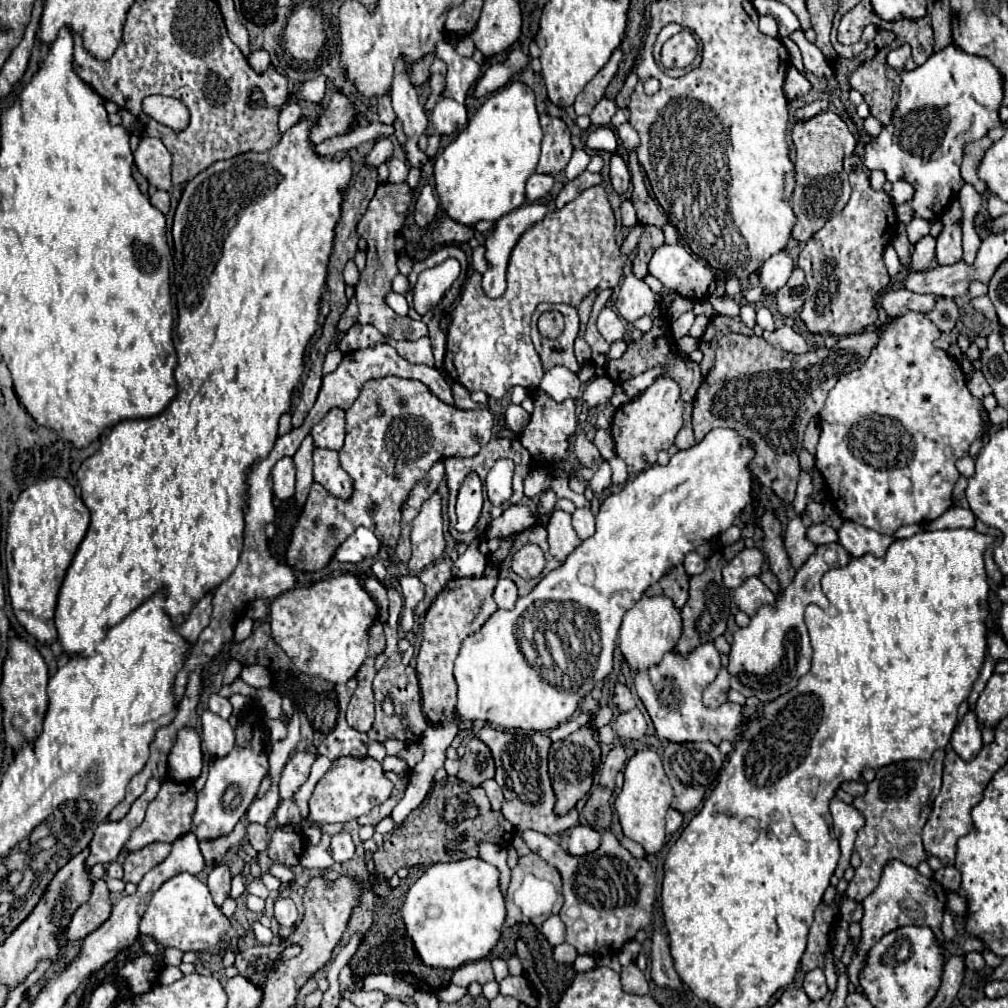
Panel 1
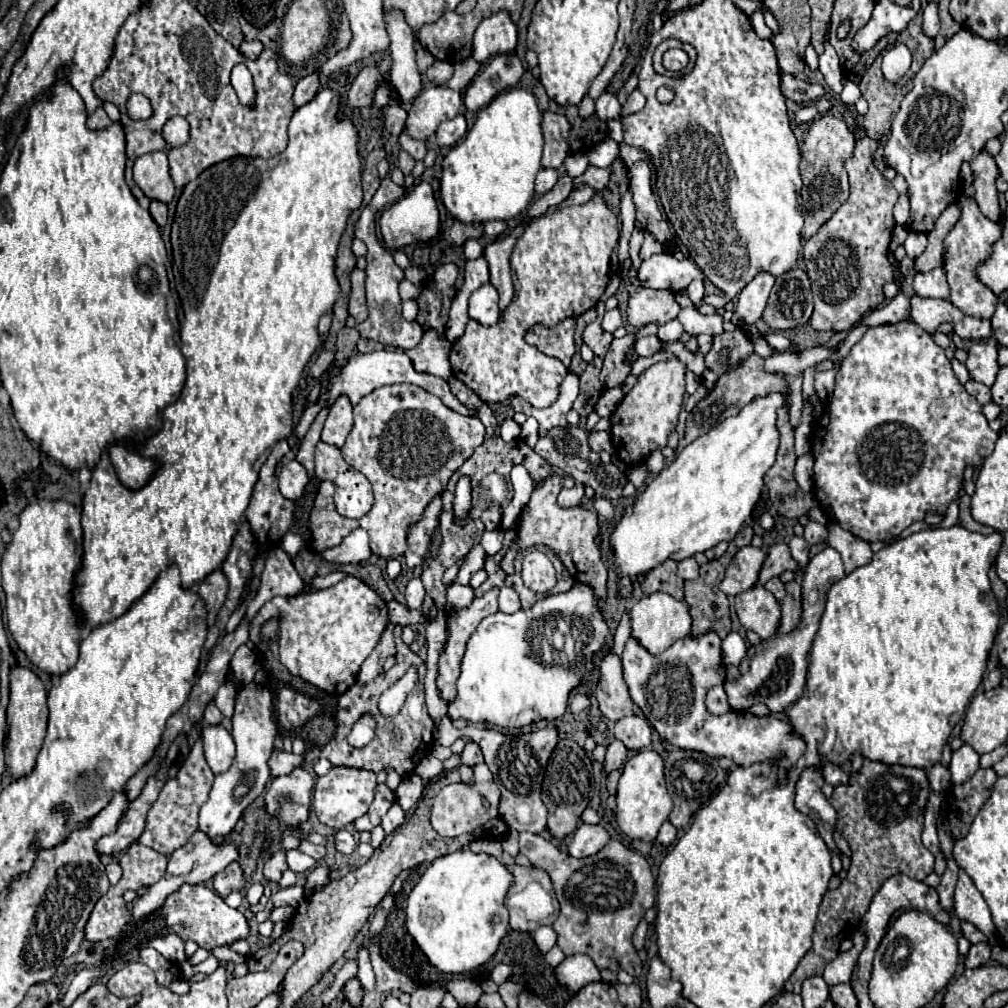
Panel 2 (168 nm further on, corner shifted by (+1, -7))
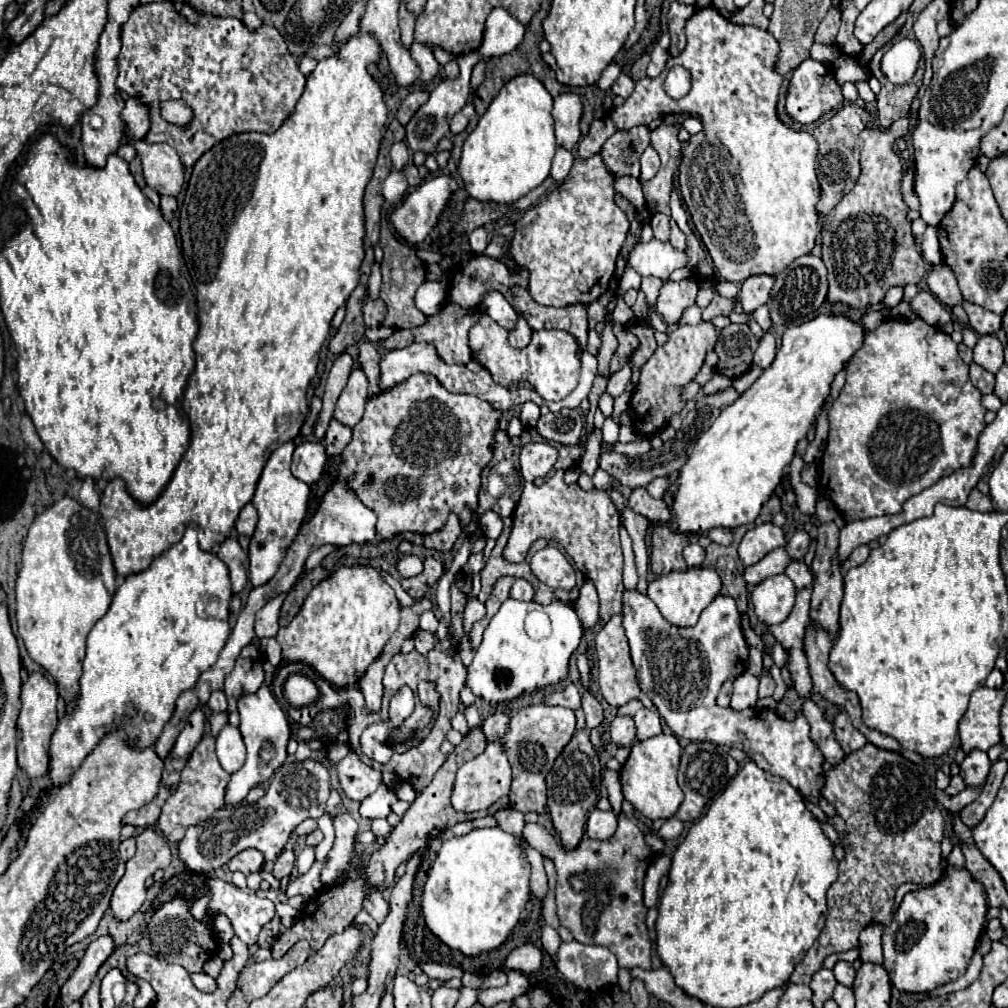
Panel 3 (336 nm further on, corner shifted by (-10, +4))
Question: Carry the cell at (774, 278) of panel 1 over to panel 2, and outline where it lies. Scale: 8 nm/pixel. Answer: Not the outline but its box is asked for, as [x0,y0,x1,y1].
[732,271,774,327]

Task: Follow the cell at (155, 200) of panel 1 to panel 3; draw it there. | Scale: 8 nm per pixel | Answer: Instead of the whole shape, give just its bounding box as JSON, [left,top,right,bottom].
[161,196,177,220]

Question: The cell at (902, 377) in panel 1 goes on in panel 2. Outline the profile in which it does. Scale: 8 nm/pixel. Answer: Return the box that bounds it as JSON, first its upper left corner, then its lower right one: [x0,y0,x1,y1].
[812,321,998,543]

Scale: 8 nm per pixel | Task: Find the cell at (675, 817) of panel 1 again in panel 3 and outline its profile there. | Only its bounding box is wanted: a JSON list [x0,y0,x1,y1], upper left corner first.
[657,816,683,840]

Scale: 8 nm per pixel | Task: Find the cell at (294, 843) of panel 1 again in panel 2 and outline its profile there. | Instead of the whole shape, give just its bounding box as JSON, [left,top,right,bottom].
[264,851,288,881]

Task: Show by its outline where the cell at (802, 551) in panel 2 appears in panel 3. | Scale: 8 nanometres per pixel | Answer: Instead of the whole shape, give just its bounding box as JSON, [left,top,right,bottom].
[785,530,809,560]

